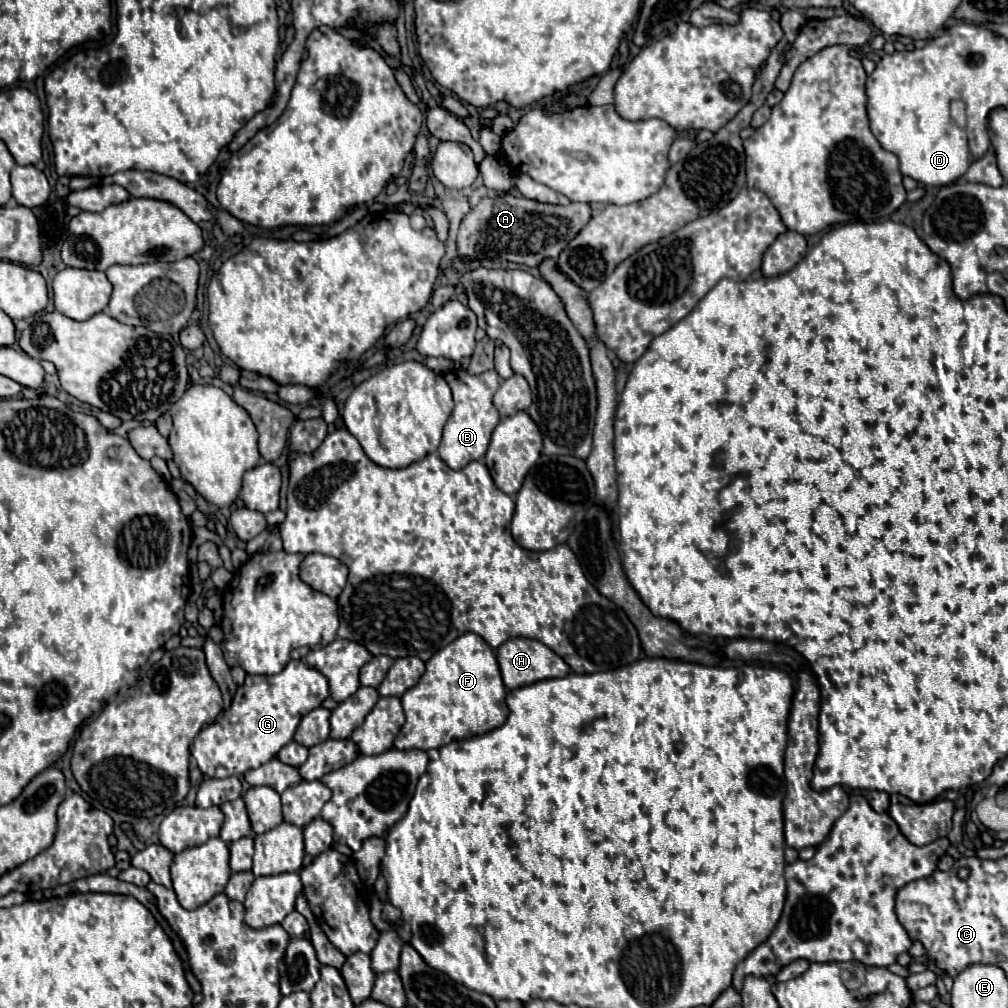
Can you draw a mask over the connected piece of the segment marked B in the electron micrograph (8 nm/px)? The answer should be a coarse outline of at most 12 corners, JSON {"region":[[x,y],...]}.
{"region":[[496,371],[444,377],[454,409],[438,455],[450,469],[484,457],[500,421]]}

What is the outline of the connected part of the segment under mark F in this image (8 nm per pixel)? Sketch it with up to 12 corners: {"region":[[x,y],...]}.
{"region":[[476,633],[440,649],[402,695],[396,749],[500,727],[504,683]]}

